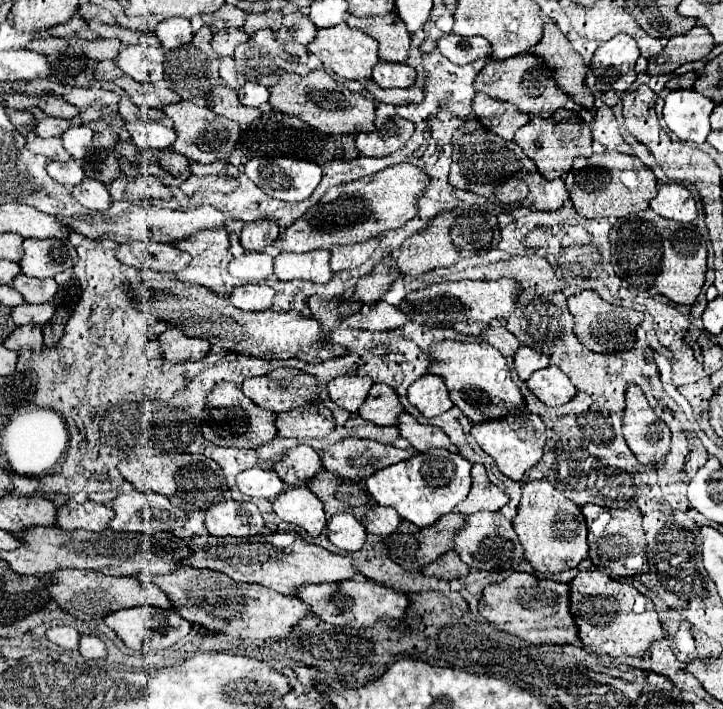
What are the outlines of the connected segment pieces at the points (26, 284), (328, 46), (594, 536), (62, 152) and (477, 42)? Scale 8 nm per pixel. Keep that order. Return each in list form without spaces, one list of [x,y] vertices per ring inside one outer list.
[[[19,274],[15,280],[13,280],[13,288],[17,288],[23,298],[31,304],[45,304],[45,302],[51,302],[53,296],[57,294],[57,282],[53,278],[29,278],[25,274]]]
[[[347,22],[337,24],[333,28],[327,28],[327,30],[319,30],[317,38],[307,46],[307,50],[311,54],[319,56],[319,60],[323,62],[325,68],[331,68],[337,76],[347,78],[347,80],[367,80],[367,78],[371,78],[371,70],[379,62],[375,40],[371,36],[367,36],[365,32],[349,28]]]
[[[585,504],[581,506],[581,512],[587,520],[587,530],[589,530],[589,558],[597,568],[607,568],[609,572],[621,578],[629,578],[649,570],[645,556],[647,542],[645,542],[645,532],[641,528],[643,514],[639,512],[639,508],[611,510],[597,504]]]
[[[33,138],[31,142],[27,142],[27,148],[35,154],[43,154],[47,156],[49,160],[71,160],[71,154],[63,148],[61,144],[61,138]]]
[[[447,34],[437,42],[437,48],[457,66],[465,66],[475,60],[487,62],[491,58],[491,44],[481,36],[465,38],[457,34]]]

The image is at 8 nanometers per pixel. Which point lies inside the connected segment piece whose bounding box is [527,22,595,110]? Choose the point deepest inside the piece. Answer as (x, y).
(569, 70)

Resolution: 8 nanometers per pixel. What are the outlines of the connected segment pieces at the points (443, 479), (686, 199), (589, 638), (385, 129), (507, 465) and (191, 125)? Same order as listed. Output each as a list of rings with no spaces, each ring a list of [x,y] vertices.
[[[429,450],[415,454],[395,466],[387,466],[367,478],[367,490],[379,506],[395,508],[403,520],[415,526],[431,526],[443,514],[461,504],[471,490],[471,462],[449,450]]]
[[[663,184],[657,196],[649,202],[649,208],[659,216],[677,222],[693,222],[697,218],[695,198],[683,184]]]
[[[587,570],[579,572],[571,582],[571,614],[575,618],[575,624],[579,628],[579,638],[585,644],[589,652],[595,652],[599,656],[645,656],[653,642],[659,642],[665,638],[665,630],[659,622],[657,610],[651,602],[651,598],[643,596],[635,586],[627,582],[617,582],[607,576],[603,570]]]
[[[377,116],[375,130],[367,134],[357,134],[355,144],[361,154],[381,158],[401,150],[405,142],[413,136],[413,132],[415,132],[415,124],[401,116],[389,116],[389,118]]]
[[[529,410],[511,412],[511,416],[507,416],[503,420],[477,424],[477,426],[473,426],[471,434],[477,440],[477,444],[497,462],[499,470],[511,480],[521,480],[529,468],[537,466],[537,462],[543,456],[543,446],[547,440],[545,424],[541,422],[541,418],[537,414],[533,414]]]
[[[179,102],[179,104],[169,104],[163,108],[163,112],[173,120],[173,128],[177,132],[177,140],[173,144],[175,152],[181,152],[183,156],[187,156],[191,162],[201,162],[201,164],[209,164],[209,162],[217,162],[217,160],[227,160],[231,156],[231,152],[237,148],[239,144],[239,126],[223,116],[217,116],[209,106],[199,106],[195,102]]]

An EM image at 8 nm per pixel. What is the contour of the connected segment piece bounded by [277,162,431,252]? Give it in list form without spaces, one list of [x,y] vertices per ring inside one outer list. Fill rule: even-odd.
[[[403,162],[383,172],[339,184],[329,188],[315,208],[309,208],[303,218],[299,218],[291,228],[281,234],[277,244],[287,252],[309,252],[317,248],[331,248],[335,244],[357,244],[387,230],[405,226],[417,216],[417,200],[429,186],[429,176],[423,168]]]

